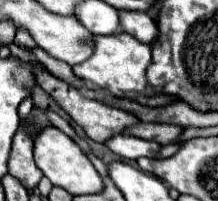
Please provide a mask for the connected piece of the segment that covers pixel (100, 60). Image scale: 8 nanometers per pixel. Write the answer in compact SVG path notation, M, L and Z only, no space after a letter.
M124 32L110 34L110 36L92 36L92 42L94 42L92 56L82 64L72 66L72 72L78 78L90 80L100 88L110 88L112 96L116 98L136 98L140 94L144 96L156 94L156 90L152 90L146 82L146 68L150 66L150 46L148 44L142 44L140 40Z

